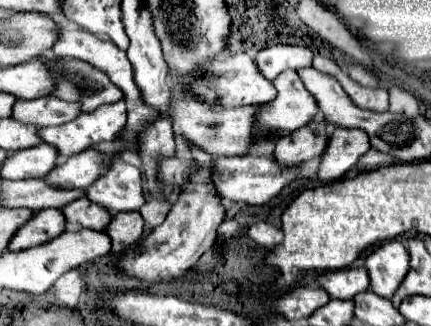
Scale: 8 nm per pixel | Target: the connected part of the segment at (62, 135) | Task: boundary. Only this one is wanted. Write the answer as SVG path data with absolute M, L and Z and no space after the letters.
M119 100L115 104L107 104L107 106L99 106L93 112L83 112L79 118L75 118L73 122L67 122L63 126L53 126L53 128L43 128L41 130L41 138L43 142L55 146L59 150L59 156L67 158L73 154L79 154L81 150L87 150L89 144L99 144L99 142L113 142L119 138L119 134L123 132L123 126L127 124L127 106L125 100Z

